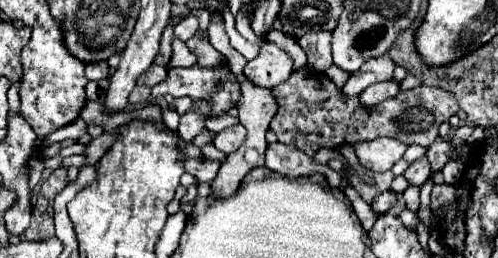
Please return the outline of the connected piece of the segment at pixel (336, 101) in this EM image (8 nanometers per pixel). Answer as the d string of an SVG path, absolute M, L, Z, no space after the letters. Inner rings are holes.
M309 68L293 72L287 82L273 88L273 94L277 98L283 96L285 102L271 120L271 130L277 134L281 144L293 144L307 156L315 156L315 152L321 148L335 150L341 144L375 140L381 136L429 148L437 140L439 124L459 112L455 94L433 86L417 86L413 90L399 92L395 98L381 102L377 108L365 110L361 108L359 98L343 96L343 92L327 78L327 74ZM287 102L293 104L291 110L285 108Z

